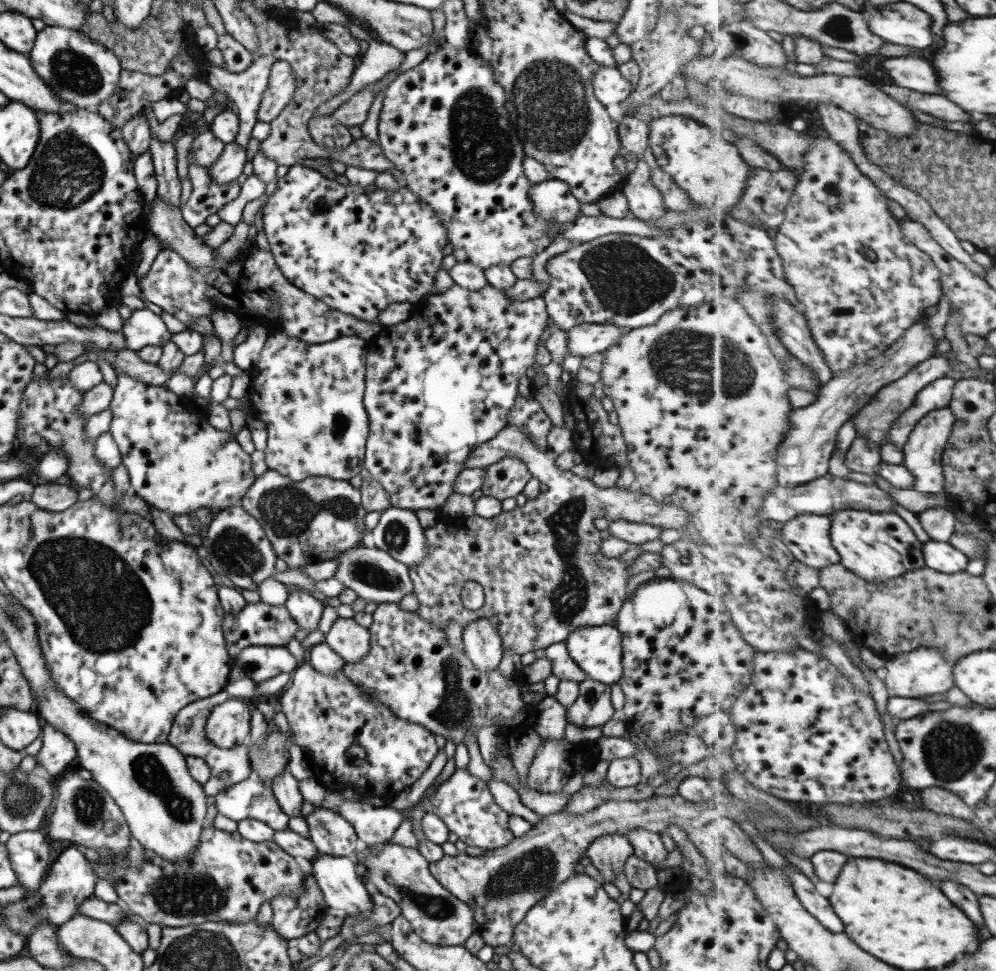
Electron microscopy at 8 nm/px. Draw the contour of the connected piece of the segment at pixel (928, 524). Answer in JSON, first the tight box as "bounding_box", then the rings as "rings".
{"bounding_box":[918,503,959,542],"rings":[[[955,503],[949,507],[937,506],[918,515],[918,518],[932,540],[948,542],[957,534],[959,519]]]}

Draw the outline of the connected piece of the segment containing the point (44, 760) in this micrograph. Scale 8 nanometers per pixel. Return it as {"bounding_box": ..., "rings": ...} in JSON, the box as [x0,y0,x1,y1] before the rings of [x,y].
{"bounding_box":[35,723,77,779],"rings":[[[50,723],[41,726],[42,747],[35,755],[37,766],[52,779],[59,777],[77,756],[75,744]]]}

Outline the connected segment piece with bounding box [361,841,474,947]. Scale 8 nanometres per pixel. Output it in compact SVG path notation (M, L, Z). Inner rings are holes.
M390 841L382 843L378 846L369 846L377 848L377 853L372 853L371 855L367 855L361 860L362 866L364 870L367 870L367 880L369 880L368 884L371 891L377 891L388 898L391 898L398 906L401 908L401 915L411 924L413 932L422 938L424 942L428 942L428 944L432 944L438 947L448 947L448 946L462 946L466 944L466 940L474 934L472 931L473 924L473 912L472 909L461 900L458 900L457 896L450 894L446 888L444 888L433 876L429 869L429 862L418 852L418 849L410 848L402 845L398 845L396 843L390 843Z

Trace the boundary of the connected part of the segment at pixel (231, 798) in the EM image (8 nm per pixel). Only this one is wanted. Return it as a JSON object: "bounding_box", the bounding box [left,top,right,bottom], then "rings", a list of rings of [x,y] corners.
{"bounding_box":[214,776,291,830],"rings":[[[256,776],[223,790],[214,800],[217,813],[236,822],[252,818],[269,824],[274,830],[284,830],[291,819],[282,812],[272,788]]]}

